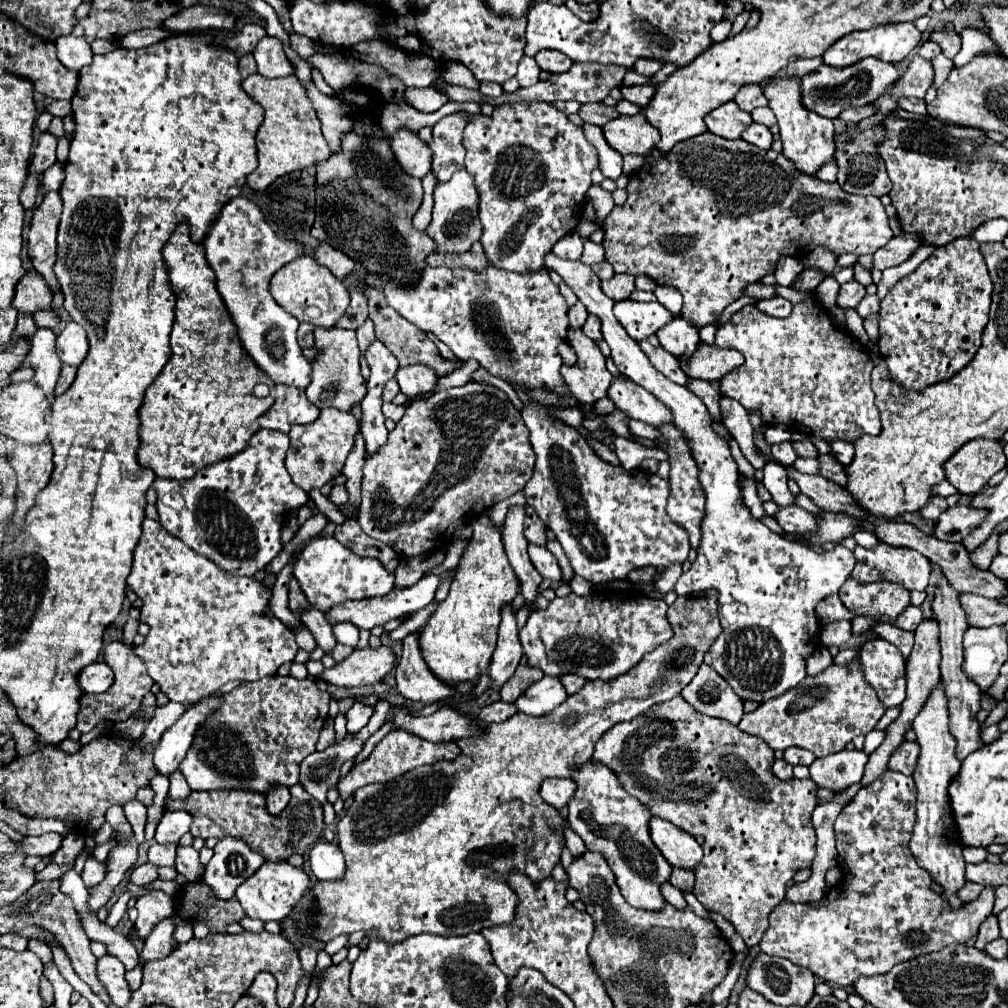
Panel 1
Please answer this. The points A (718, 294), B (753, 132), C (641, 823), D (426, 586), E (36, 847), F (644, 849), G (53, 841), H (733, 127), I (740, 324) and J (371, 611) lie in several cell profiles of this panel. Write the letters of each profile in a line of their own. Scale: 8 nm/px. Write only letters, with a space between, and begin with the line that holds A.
A
B
C F
D J
E G
H
I

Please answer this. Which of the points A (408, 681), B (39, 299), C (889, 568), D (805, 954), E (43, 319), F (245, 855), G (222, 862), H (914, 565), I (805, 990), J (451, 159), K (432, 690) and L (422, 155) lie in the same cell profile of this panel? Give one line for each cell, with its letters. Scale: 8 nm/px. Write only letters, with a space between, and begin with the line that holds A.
A K
B
C H
D
E
F G
I
J
L

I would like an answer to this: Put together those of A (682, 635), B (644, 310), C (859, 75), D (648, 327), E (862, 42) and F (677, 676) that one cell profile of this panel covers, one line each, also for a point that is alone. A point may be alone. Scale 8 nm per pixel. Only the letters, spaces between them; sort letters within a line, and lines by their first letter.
A F
B D
C
E

